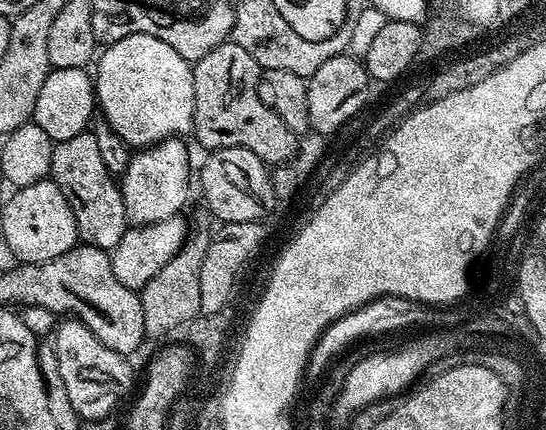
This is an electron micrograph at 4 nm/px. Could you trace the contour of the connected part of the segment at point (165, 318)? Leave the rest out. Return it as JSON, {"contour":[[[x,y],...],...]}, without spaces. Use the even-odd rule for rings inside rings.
{"contour":[[[198,227],[195,231],[193,228],[187,234],[180,253],[176,253],[176,257],[172,257],[172,261],[168,261],[168,265],[164,265],[164,269],[160,269],[160,273],[156,273],[156,277],[152,277],[152,281],[142,287],[140,294],[147,336],[162,335],[177,327],[185,328],[200,315],[200,265],[204,265],[204,253],[208,253],[211,238],[211,228]]]}

